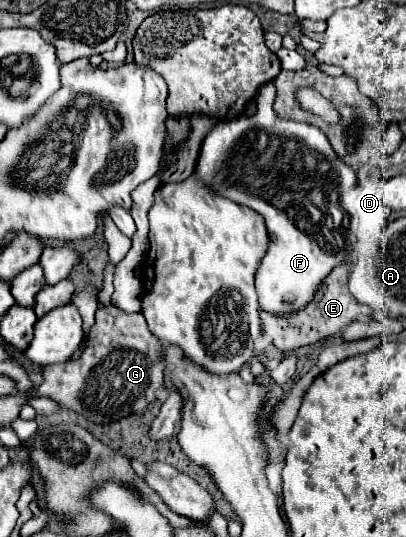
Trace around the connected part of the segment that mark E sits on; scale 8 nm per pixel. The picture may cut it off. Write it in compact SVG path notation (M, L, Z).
M343 261L341 265L337 265L329 273L329 277L325 277L325 281L319 285L313 301L309 301L309 305L305 305L305 309L299 309L297 313L273 315L273 313L267 313L267 311L259 309L263 333L273 339L273 345L279 351L291 351L291 349L297 349L297 347L303 347L303 345L317 343L317 341L321 341L329 335L335 335L335 333L343 331L349 323L357 321L357 319L367 319L371 315L371 309L367 305L357 303L355 297L347 289L349 269L351 269L349 261Z

